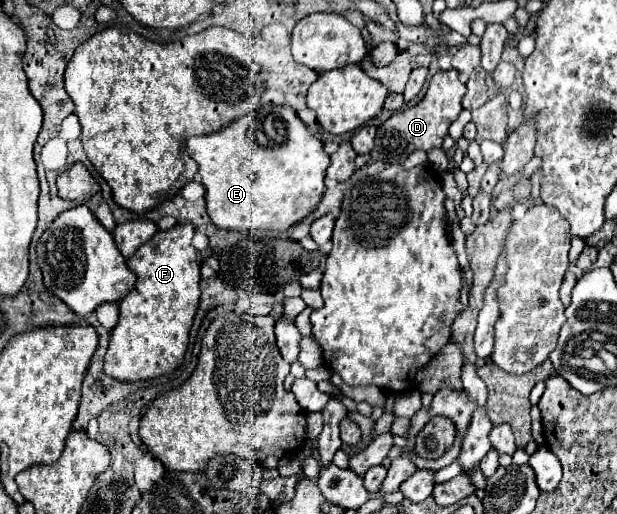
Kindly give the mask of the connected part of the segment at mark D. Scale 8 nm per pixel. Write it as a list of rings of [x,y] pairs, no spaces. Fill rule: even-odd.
[[[438,71],[430,83],[426,95],[412,107],[406,107],[398,113],[394,113],[390,119],[384,121],[384,125],[376,133],[376,145],[370,153],[372,161],[384,161],[384,163],[398,163],[408,153],[422,149],[430,151],[434,147],[442,145],[442,139],[448,135],[450,117],[458,117],[462,111],[462,99],[466,95],[466,85],[460,81],[458,71]]]

